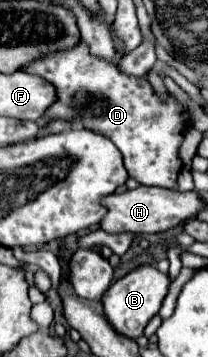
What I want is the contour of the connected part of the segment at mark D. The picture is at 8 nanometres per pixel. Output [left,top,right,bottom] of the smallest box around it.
[24,41,190,189]

